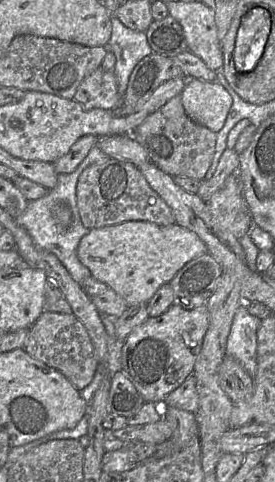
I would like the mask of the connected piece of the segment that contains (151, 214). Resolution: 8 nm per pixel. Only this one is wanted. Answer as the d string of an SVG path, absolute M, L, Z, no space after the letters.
M109 159L86 168L78 179L76 202L81 222L90 230L127 221L148 221L159 226L175 224L171 208L149 186L141 171L129 162Z

